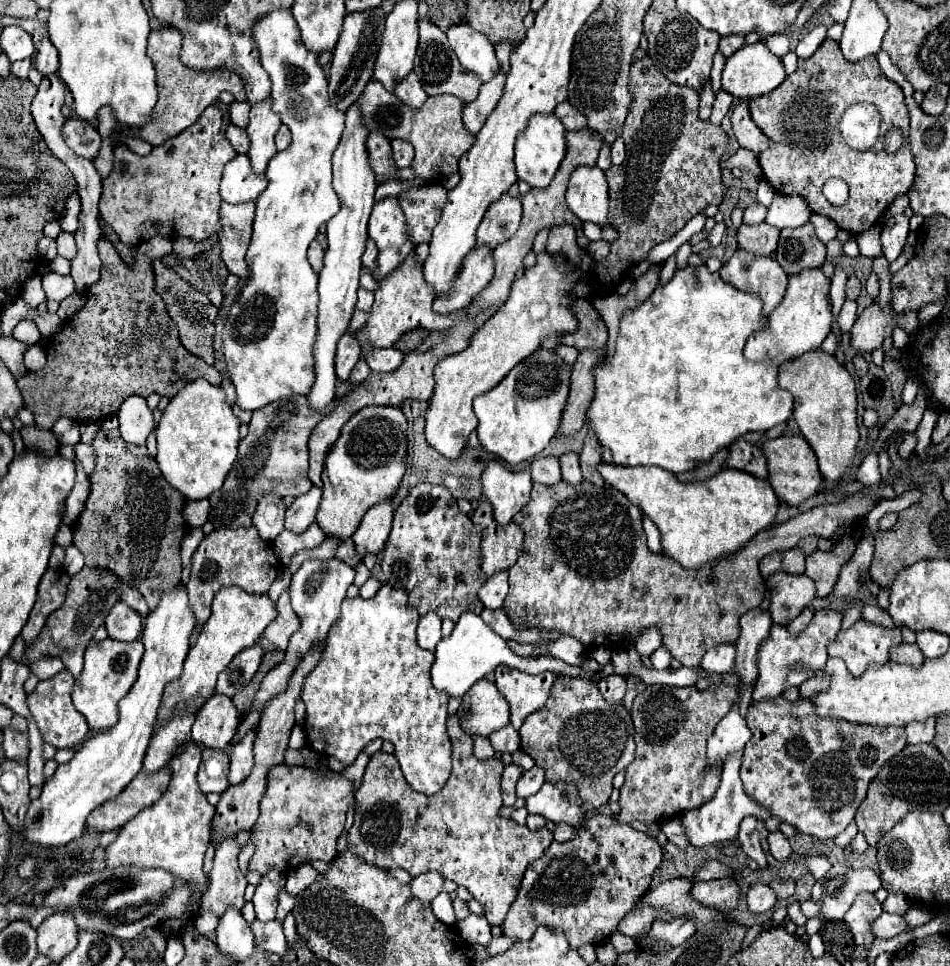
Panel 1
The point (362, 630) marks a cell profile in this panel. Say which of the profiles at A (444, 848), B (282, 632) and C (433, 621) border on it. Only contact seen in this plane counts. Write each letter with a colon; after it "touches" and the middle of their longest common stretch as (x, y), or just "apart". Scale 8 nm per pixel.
A: touches (450, 771)
B: apart
C: touches (416, 638)

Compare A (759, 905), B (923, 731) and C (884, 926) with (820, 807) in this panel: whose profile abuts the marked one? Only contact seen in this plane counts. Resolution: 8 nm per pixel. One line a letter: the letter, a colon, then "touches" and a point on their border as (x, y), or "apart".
A: apart
B: touches (905, 735)
C: apart

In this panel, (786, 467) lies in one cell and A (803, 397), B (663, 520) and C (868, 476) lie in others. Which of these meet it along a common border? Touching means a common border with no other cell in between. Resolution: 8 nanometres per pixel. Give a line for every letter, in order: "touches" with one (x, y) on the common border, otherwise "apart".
A: touches (815, 455)
B: touches (772, 489)
C: apart

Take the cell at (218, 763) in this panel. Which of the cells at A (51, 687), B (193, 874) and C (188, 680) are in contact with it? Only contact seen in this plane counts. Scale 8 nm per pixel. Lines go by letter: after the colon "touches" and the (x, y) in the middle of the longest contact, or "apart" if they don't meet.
A: apart
B: touches (197, 772)
C: apart

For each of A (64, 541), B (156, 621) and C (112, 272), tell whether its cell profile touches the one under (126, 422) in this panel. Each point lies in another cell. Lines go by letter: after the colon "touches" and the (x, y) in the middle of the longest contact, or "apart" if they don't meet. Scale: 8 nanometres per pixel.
A: apart
B: apart
C: touches (127, 398)

